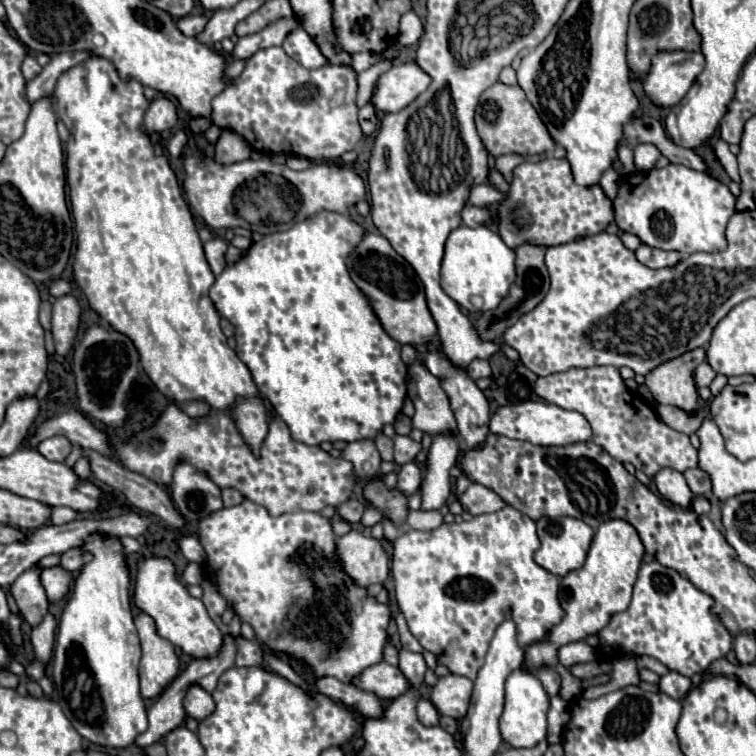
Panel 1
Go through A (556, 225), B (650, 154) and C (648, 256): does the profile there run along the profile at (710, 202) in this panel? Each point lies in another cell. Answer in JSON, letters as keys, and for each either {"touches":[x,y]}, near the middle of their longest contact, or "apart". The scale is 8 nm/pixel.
{"A":{"touches":[614,210]},"B":{"touches":[645,171]},"C":{"touches":[663,248]}}

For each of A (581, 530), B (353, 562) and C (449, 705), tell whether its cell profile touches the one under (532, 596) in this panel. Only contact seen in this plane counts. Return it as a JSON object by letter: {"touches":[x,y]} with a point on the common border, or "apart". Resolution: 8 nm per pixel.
{"A":{"touches":[536,550]},"B":{"touches":[390,566]},"C":{"touches":[462,675]}}

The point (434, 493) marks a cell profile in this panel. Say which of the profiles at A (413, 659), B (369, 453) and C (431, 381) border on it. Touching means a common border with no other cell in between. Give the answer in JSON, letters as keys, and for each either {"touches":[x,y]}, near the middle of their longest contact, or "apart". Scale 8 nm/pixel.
{"A":"apart","B":"apart","C":{"touches":[443,432]}}

